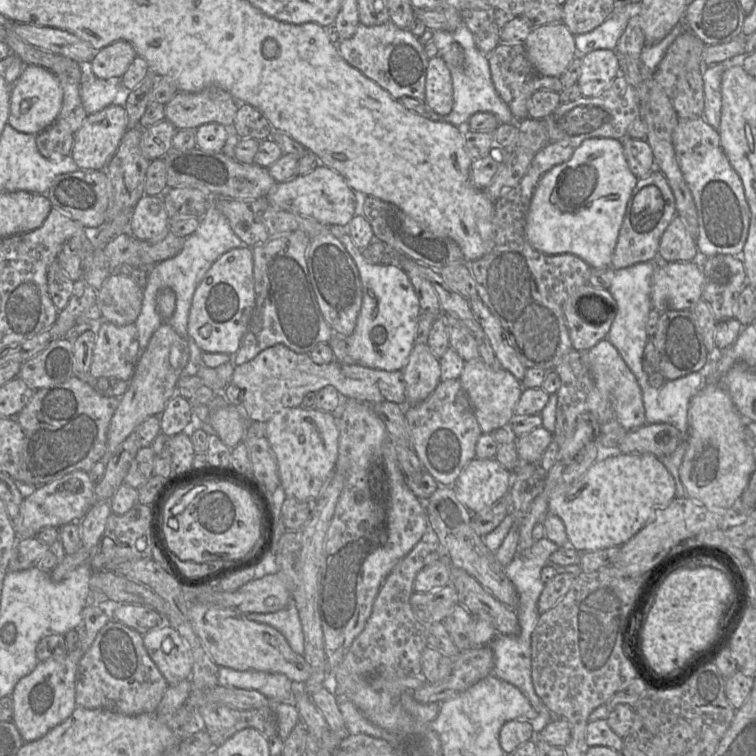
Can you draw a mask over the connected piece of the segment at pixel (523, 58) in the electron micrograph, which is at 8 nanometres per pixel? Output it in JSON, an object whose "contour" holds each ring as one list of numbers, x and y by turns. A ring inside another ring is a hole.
{"contour":[[522,41,500,42,492,52,485,56,487,56,489,62,491,78,495,89,501,99,509,106,516,122,529,117,527,101,533,93,539,90,552,90,560,93,564,89,560,77,541,75,533,67]]}

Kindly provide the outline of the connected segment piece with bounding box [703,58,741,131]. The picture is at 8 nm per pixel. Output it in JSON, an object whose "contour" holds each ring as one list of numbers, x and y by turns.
{"contour":[[731,58,723,62,705,67,703,70,704,82,704,110,703,118,718,131,722,111,721,83,725,70,741,58]]}

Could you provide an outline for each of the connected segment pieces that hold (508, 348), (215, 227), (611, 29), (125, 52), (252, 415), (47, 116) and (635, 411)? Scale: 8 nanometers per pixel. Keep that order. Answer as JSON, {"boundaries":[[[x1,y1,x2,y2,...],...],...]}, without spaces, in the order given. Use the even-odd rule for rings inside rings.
{"boundaries":[[[479,296,471,298,469,304,473,314,487,336,501,367,522,382,526,368,508,341,499,320,490,312]],[[214,197,213,203,208,208,206,214,201,218,198,229,186,238,182,250,172,258,166,259,150,267,148,272,148,280,143,290,143,300,141,311,134,324,138,333,138,342,141,352,147,347,153,333,164,322,163,318,157,310,156,296,163,288,171,288,176,294,176,307,172,317,167,320,169,325,189,346,190,358,188,364,183,369,180,377,196,375,201,366,205,366,202,361,203,351,198,347,193,338,188,335,188,317,192,304,194,292,210,269,212,264,224,253,234,248,247,246,233,232,227,218,216,208]],[[618,6,598,27,590,32,575,35,575,46,579,53,587,54,598,49,616,49,619,38,632,17,632,6]],[[117,41,99,50,89,65,97,78,120,80,136,57,129,42]],[[276,344,260,352,252,360,234,367,230,383,240,388,243,393,241,410,248,421,268,422,275,413,284,408,299,407,305,395,317,392,326,386,333,386,343,398,353,398,358,401,376,403,389,401,406,406,405,384,402,371,386,371,360,366,358,364,344,364,337,360,319,365,314,363,309,354,299,354,283,344]],[[25,65,11,87,8,124,18,132,37,135,57,120,62,100,63,91,53,73,41,66]],[[604,339,583,354,596,387,608,397,621,426,626,431,644,426,646,420,641,388,617,349]]]}

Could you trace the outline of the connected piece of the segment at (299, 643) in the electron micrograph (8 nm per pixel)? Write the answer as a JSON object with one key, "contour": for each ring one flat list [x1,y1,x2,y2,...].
{"contour":[[290,603,286,608,274,613,246,615,247,619,268,625,279,631,290,648,298,655,304,655,304,634,296,606]]}

